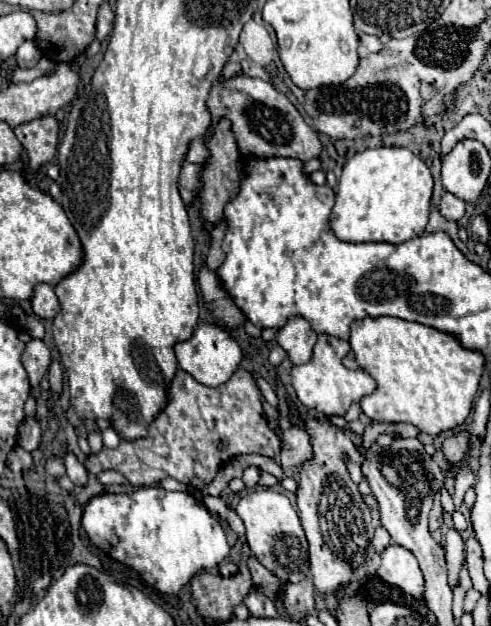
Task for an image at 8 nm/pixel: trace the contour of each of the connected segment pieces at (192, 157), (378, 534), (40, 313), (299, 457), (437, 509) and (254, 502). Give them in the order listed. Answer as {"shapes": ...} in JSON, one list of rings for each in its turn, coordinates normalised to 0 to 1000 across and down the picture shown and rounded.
{"shapes":[[[[393,222],[393,225],[389,225],[377,254],[381,254],[385,260],[397,260],[397,264],[413,264],[413,260],[418,260],[418,254],[422,254],[422,238],[418,238],[418,232],[413,232],[413,222]]],[[[768,842],[768,845],[764,845],[764,855],[760,855],[760,861],[756,861],[756,871],[764,874],[764,880],[776,883],[792,867],[796,867],[792,851],[788,851],[780,842]]],[[[79,452],[71,455],[71,465],[67,465],[67,474],[63,474],[63,490],[67,490],[67,500],[84,510],[108,510],[120,497],[120,481],[112,474],[112,465],[104,455],[92,455],[92,452]]],[[[597,679],[589,685],[564,685],[564,698],[572,704],[572,746],[605,746],[609,740],[625,736],[633,730],[633,711],[629,711],[629,698],[625,692]]],[[[890,794],[890,797],[886,797],[886,807],[882,807],[878,819],[874,819],[874,845],[878,845],[878,848],[890,848],[890,845],[898,842],[898,835],[902,835],[902,813],[898,813],[894,794]]],[[[519,781],[491,794],[479,816],[499,839],[499,861],[515,890],[560,922],[568,922],[572,931],[609,931],[629,919],[625,861],[613,832],[580,791],[552,781]]]]}

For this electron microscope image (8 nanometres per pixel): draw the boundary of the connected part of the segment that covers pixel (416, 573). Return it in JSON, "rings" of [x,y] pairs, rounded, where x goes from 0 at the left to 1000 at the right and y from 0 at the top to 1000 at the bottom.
{"rings":[[[792,871],[776,883],[768,922],[792,935],[821,941],[841,954],[862,954],[862,919],[837,880],[813,871]]]}

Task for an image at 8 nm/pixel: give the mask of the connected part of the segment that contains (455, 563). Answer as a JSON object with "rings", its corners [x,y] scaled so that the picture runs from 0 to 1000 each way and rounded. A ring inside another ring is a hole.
{"rings":[[[914,845],[906,855],[906,890],[914,906],[914,931],[931,935],[931,922],[943,906],[943,861],[927,845]]]}

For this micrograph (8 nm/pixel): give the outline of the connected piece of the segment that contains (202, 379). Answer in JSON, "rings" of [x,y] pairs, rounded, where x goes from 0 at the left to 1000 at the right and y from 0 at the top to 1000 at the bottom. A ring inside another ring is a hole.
{"rings":[[[409,516],[393,529],[389,542],[356,548],[352,558],[356,558],[365,589],[381,593],[393,605],[401,605],[405,612],[418,612],[422,618],[446,618],[450,612],[458,612],[479,596],[479,589],[495,573],[495,558],[470,538],[470,532],[462,532],[454,522],[434,516]]]}

